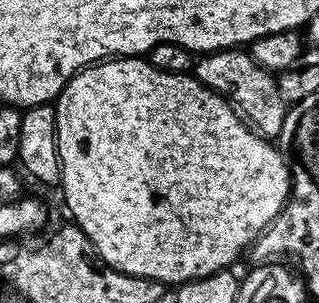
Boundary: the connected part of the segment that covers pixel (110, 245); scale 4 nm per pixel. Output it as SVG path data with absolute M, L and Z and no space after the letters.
M142 56L121 57L84 67L61 90L55 107L55 126L59 144L59 165L63 168L61 190L67 200L70 220L91 240L99 258L111 266L134 277L148 277L162 281L164 286L178 287L185 281L196 281L223 269L231 269L239 252L250 250L260 233L275 220L291 196L291 170L282 153L268 138L260 135L240 114L227 98L214 93L190 72L166 73L153 67Z

